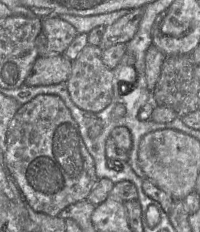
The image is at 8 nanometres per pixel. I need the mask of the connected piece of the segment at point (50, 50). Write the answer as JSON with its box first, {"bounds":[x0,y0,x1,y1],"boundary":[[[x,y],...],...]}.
{"bounds":[37,17,77,54],"boundary":[[[59,17],[42,19],[41,32],[37,37],[38,54],[63,54],[77,34],[74,26]]]}

